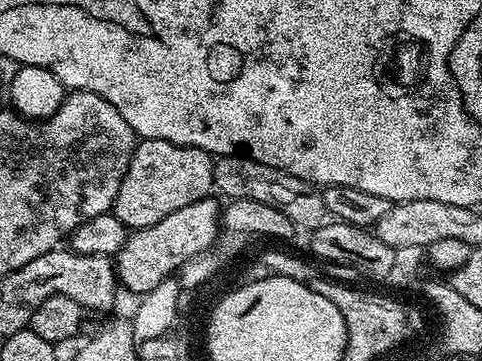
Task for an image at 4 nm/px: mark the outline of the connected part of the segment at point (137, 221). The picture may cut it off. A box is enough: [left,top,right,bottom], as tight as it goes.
[112,138,214,231]

